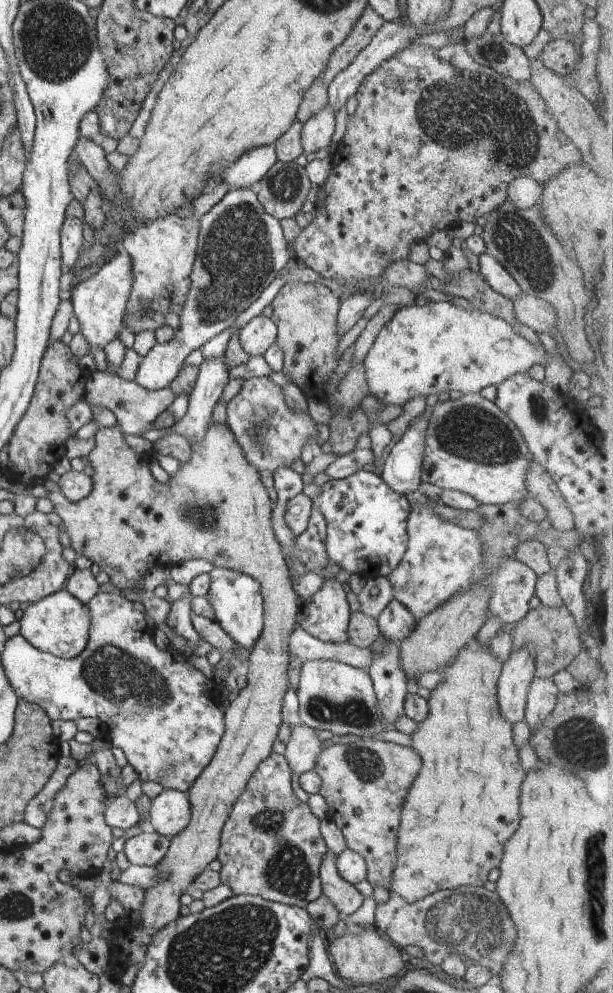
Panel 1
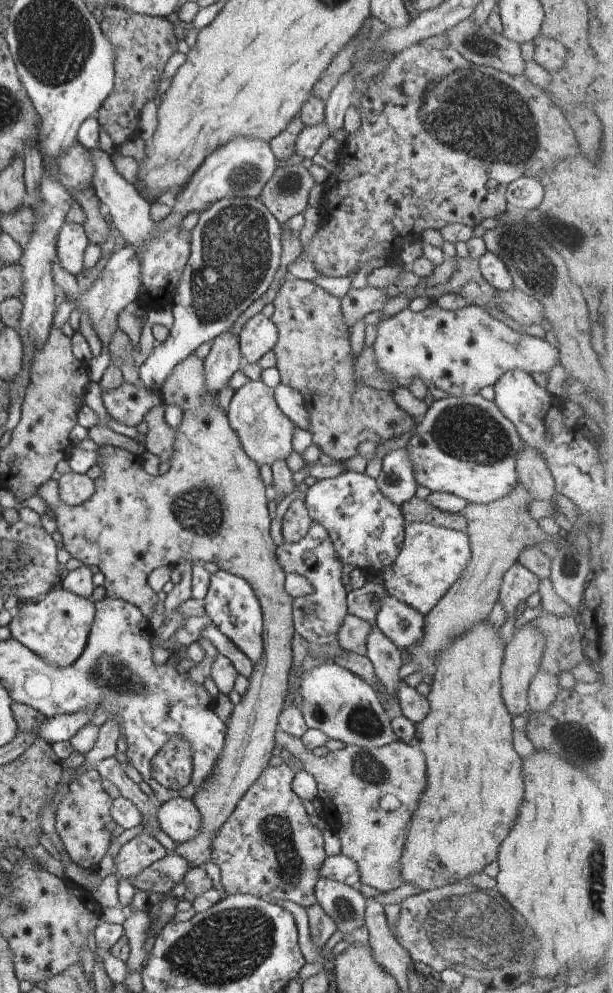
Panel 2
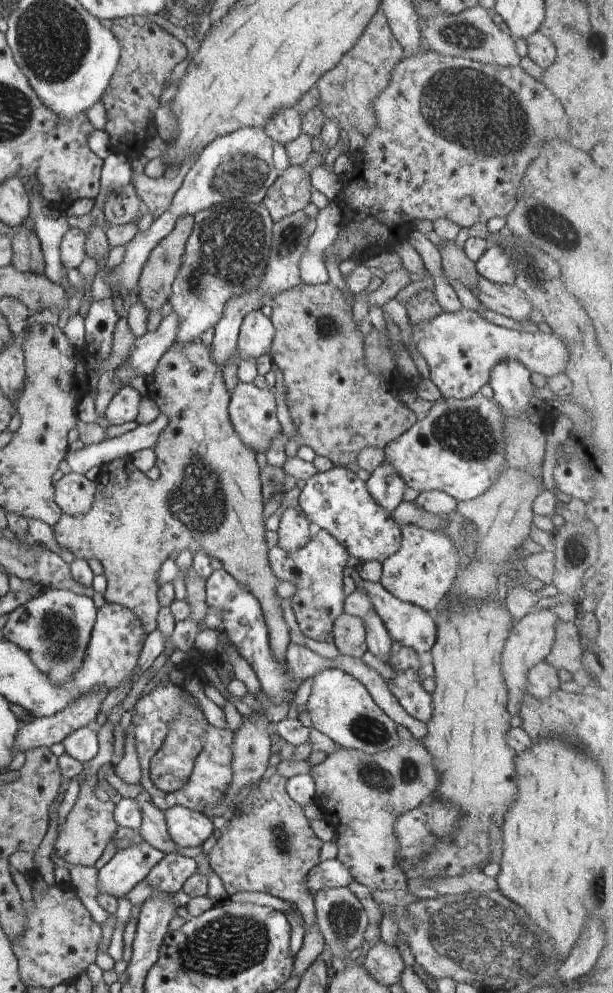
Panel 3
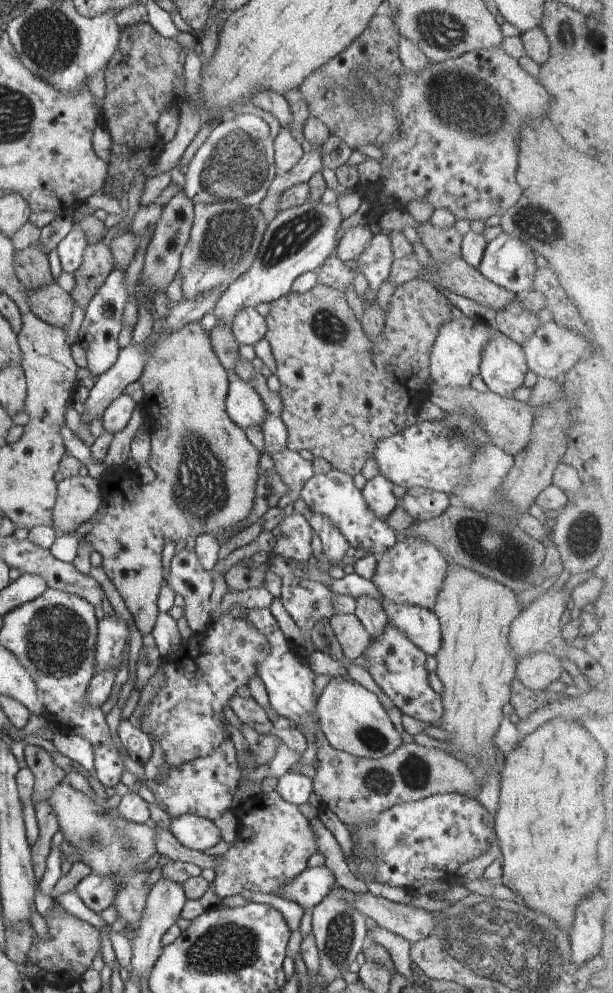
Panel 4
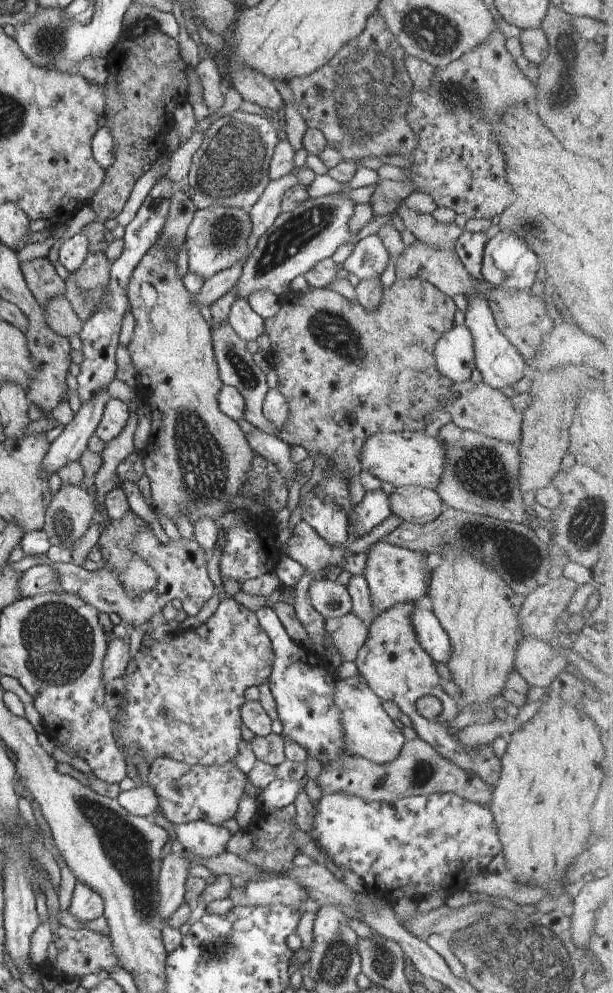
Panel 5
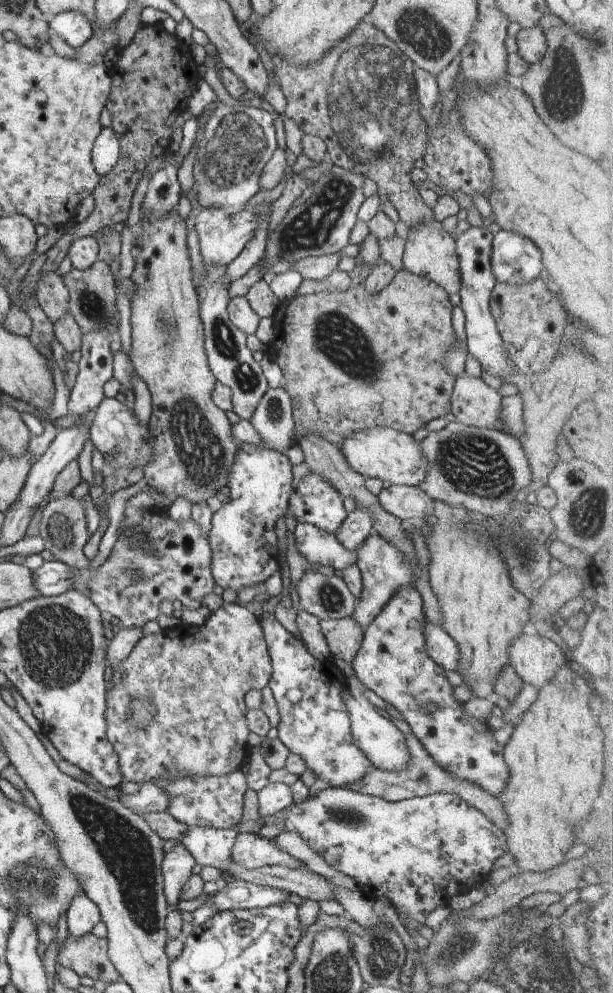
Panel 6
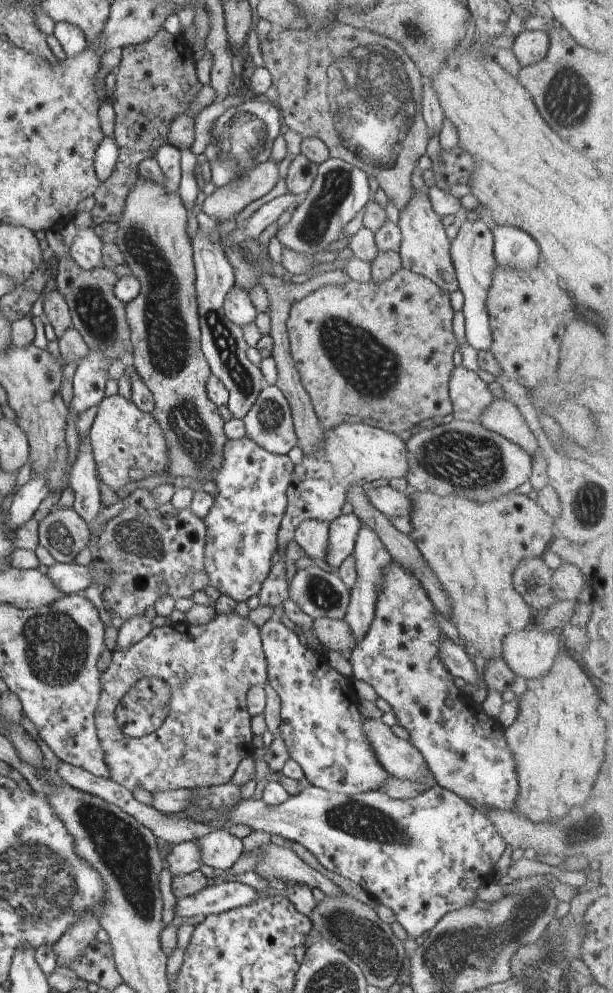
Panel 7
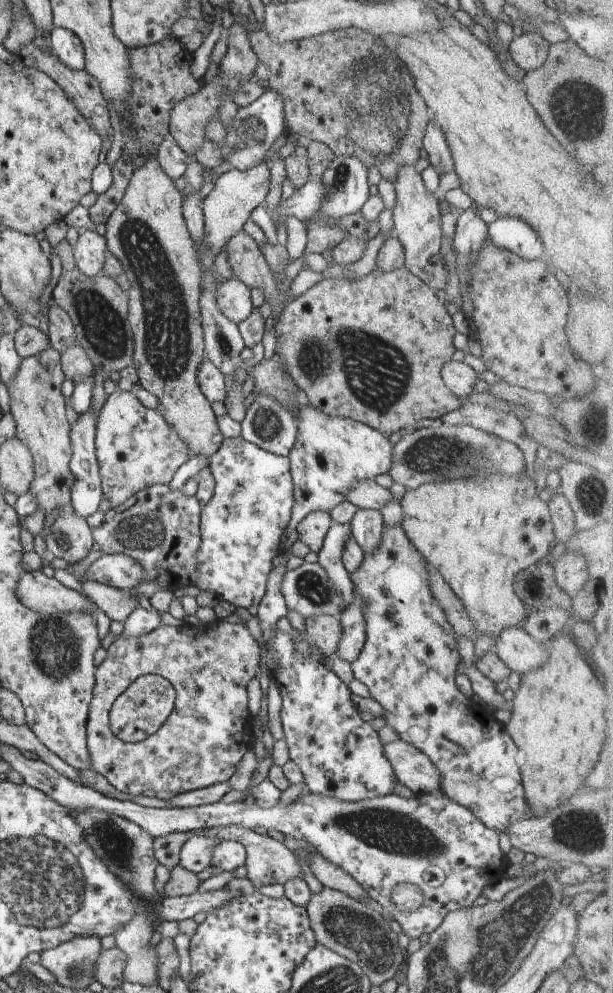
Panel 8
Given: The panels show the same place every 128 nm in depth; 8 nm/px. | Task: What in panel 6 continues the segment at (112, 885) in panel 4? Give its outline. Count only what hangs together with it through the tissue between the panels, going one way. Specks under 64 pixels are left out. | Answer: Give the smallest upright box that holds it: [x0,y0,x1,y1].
[68,889,101,937]

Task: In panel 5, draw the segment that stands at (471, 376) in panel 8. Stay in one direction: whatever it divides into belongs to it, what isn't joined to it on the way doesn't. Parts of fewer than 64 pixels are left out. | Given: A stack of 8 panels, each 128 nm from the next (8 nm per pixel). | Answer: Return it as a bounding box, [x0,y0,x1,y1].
[452,381,522,444]

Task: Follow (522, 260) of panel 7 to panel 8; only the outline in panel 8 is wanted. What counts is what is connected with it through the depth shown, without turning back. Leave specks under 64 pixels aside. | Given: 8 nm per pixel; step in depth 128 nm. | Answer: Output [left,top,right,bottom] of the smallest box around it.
[489,217,545,261]

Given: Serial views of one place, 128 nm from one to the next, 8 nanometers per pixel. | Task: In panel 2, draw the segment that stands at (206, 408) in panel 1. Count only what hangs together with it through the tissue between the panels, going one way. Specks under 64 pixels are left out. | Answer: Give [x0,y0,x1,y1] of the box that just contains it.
[203,329,241,394]

